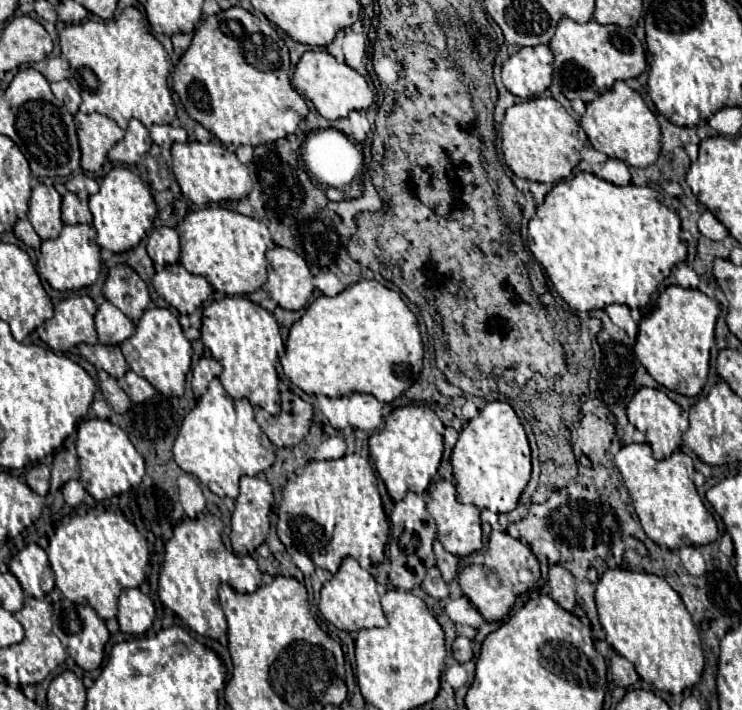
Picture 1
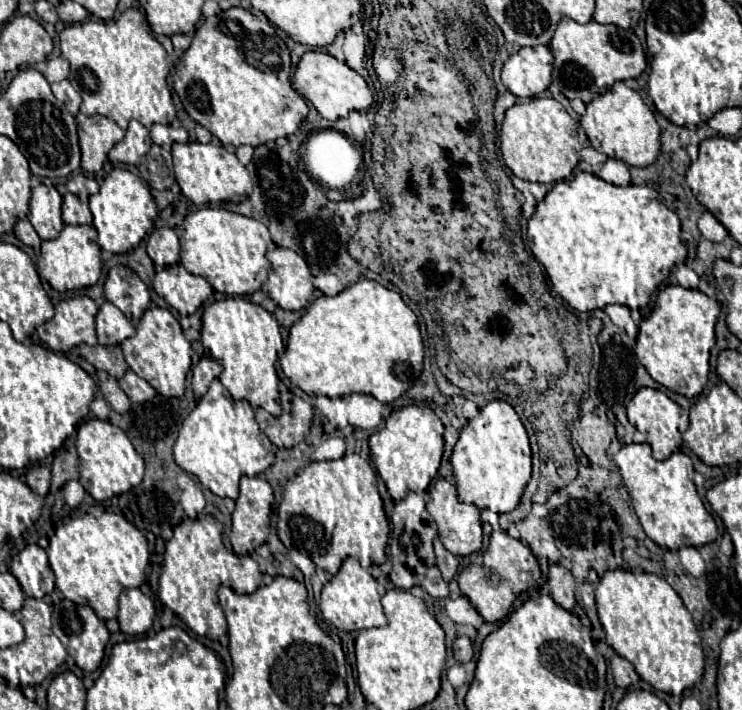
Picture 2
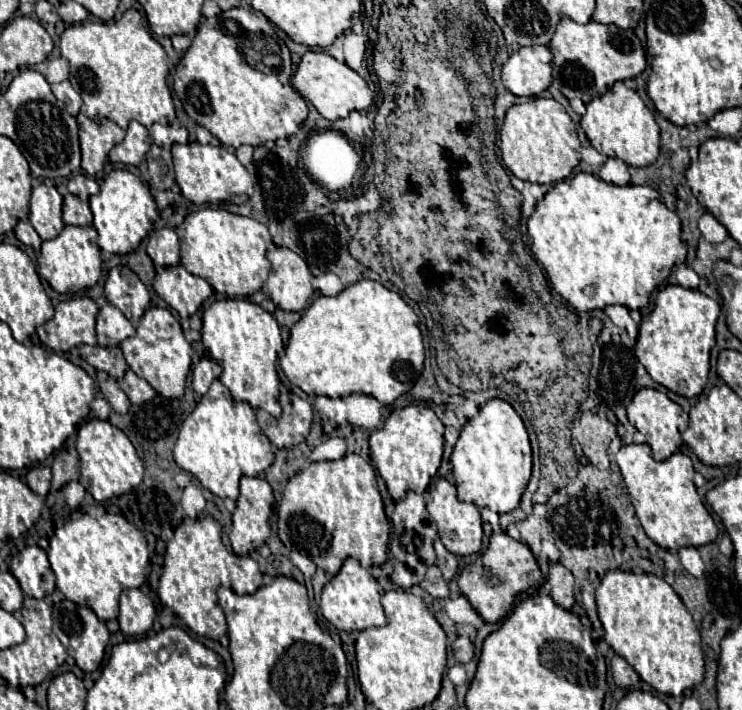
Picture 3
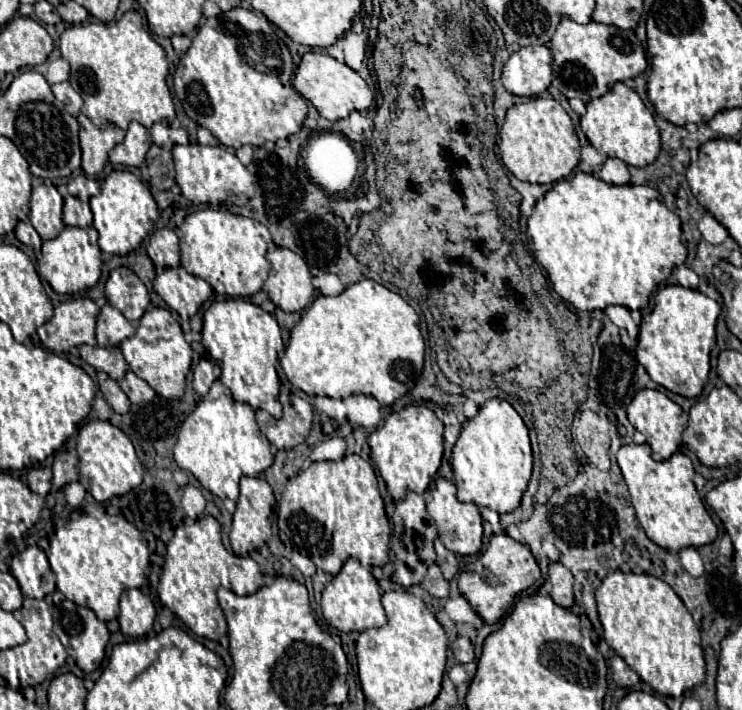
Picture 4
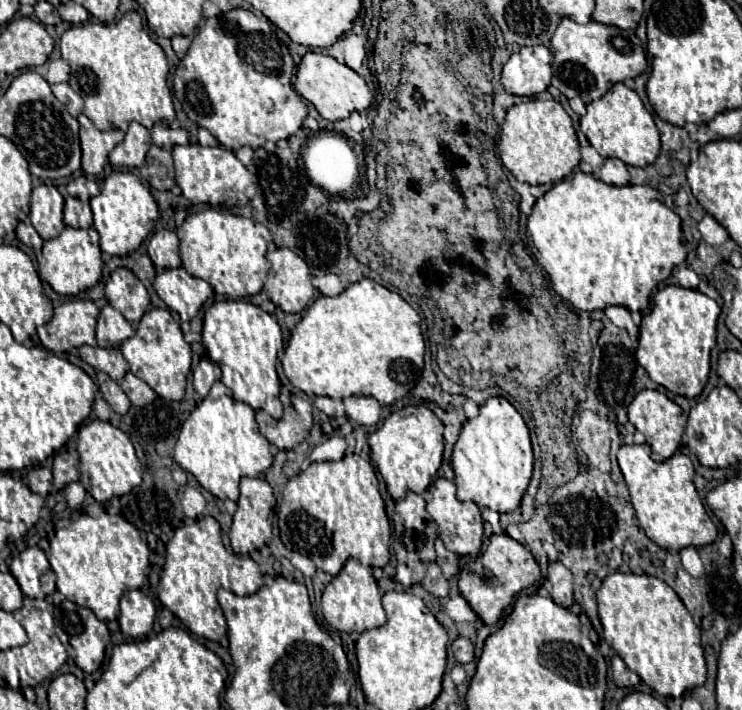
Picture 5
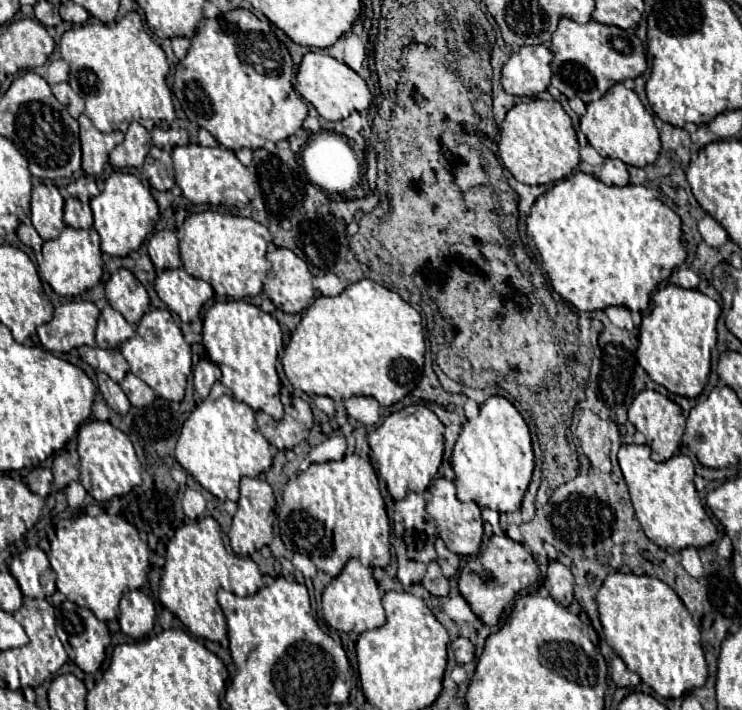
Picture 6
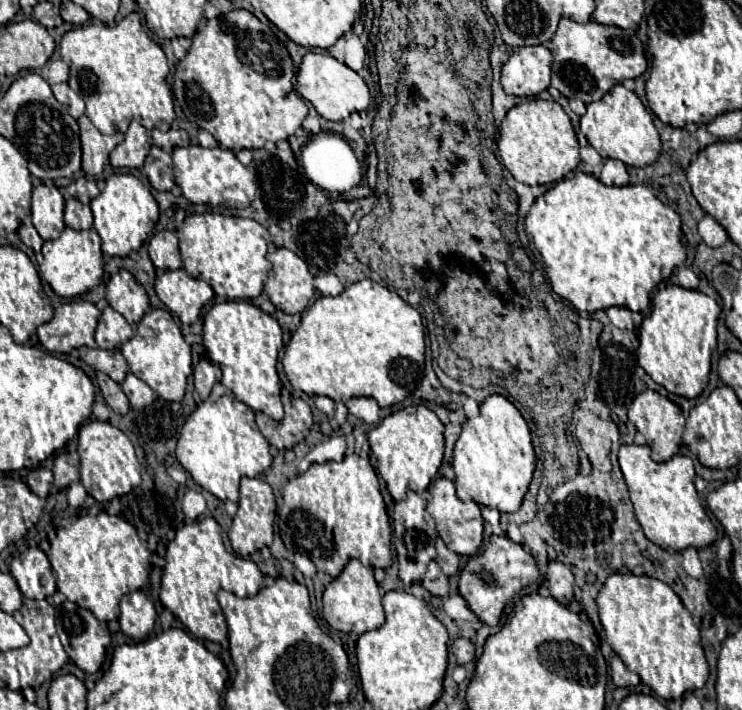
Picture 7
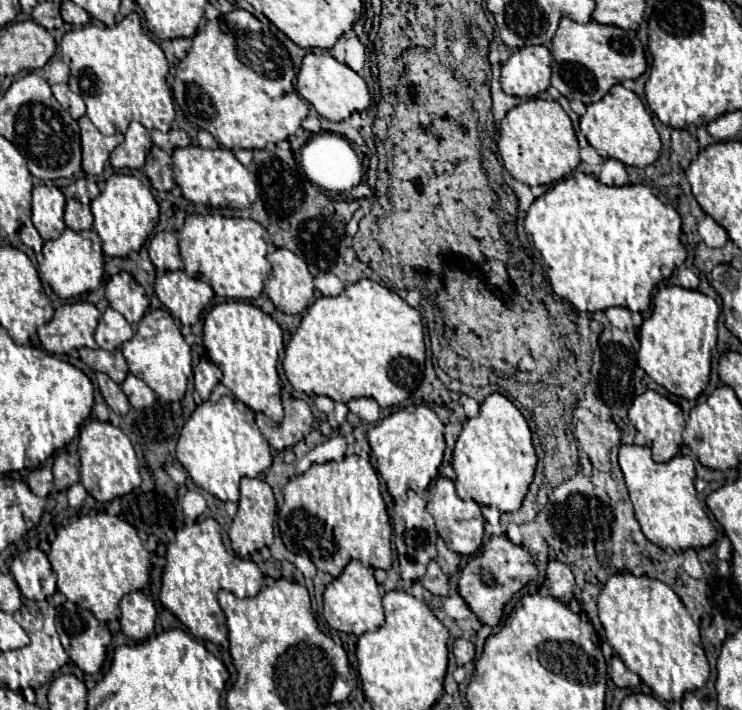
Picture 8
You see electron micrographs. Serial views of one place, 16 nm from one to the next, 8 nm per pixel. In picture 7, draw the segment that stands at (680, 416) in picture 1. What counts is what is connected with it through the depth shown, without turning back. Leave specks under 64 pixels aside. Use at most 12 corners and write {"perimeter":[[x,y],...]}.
{"perimeter":[[654,390],[628,408],[634,443],[654,462],[678,454],[686,420]]}

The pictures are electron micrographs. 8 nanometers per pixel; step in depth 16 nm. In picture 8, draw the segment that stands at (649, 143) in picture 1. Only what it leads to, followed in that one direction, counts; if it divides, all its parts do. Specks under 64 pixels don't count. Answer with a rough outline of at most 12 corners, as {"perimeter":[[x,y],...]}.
{"perimeter":[[622,84],[588,104],[580,132],[602,158],[644,168],[660,136]]}

